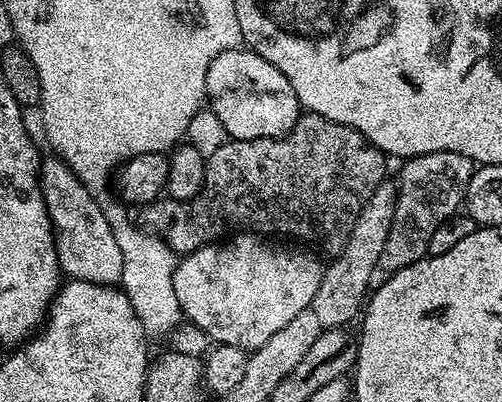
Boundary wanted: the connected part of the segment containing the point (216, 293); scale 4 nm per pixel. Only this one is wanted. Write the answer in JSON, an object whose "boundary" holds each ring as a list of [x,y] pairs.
{"boundary":[[[250,232],[240,233],[234,242],[220,241],[218,244],[200,246],[191,254],[178,259],[173,276],[173,288],[183,309],[184,319],[208,335],[212,343],[233,345],[245,351],[253,351],[273,332],[281,332],[293,316],[297,316],[310,304],[323,279],[324,263],[319,263],[311,254],[299,250],[286,250],[274,246],[274,241]]]}

